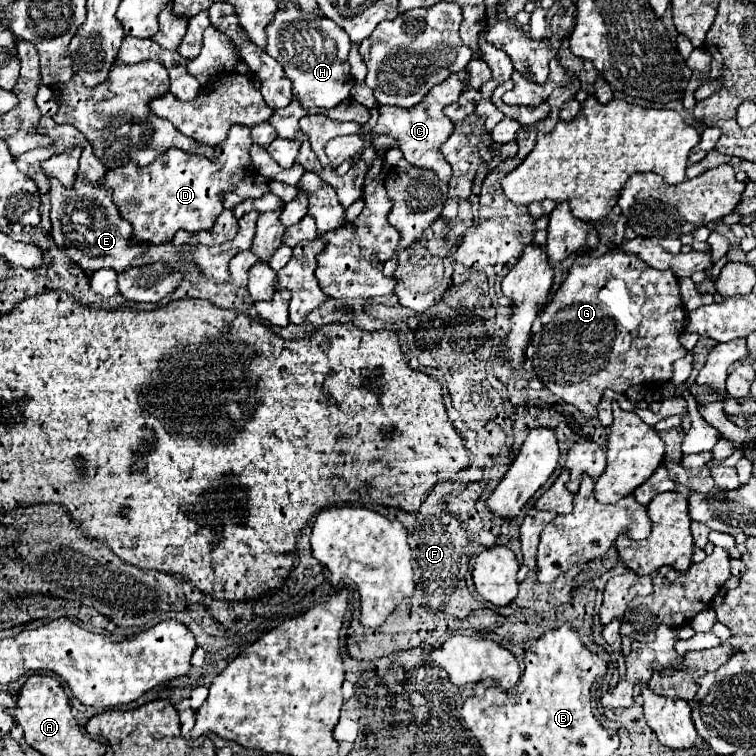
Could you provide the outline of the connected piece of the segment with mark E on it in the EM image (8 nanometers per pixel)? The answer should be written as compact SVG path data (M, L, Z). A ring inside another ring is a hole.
M51 179L51 189L49 189L49 199L51 199L51 235L57 243L57 247L69 257L73 259L83 271L87 273L93 273L93 271L99 271L99 269L115 269L117 273L123 273L127 267L131 267L131 261L141 257L143 253L149 251L149 247L143 243L143 245L131 245L131 235L133 235L133 229L127 221L123 221L117 213L117 207L113 205L111 201L111 195L107 191L103 191L99 185L89 185L89 183L81 183L81 179L75 179L73 187L67 189L63 187L57 179ZM79 209L93 209L91 211L91 219L89 223L83 225L81 221L81 227L79 227Z

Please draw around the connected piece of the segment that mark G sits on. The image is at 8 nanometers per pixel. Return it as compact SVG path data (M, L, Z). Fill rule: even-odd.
M609 249L601 257L577 255L575 261L573 261L573 265L569 267L567 279L561 283L561 287L553 295L551 303L539 315L539 331L535 331L533 333L533 339L531 339L531 347L533 347L531 363L533 363L533 369L537 373L537 377L539 377L539 381L551 393L555 393L565 403L577 407L587 419L597 419L597 405L599 405L605 389L613 389L615 393L625 393L627 387L631 387L631 385L663 385L663 383L669 383L671 381L671 377L673 377L673 363L677 359L681 359L681 357L687 355L687 349L679 343L679 335L683 331L685 331L685 307L681 303L677 277L671 271L657 271L657 269L649 267L647 263L643 263L637 255L627 253L627 251L621 251L621 249Z

